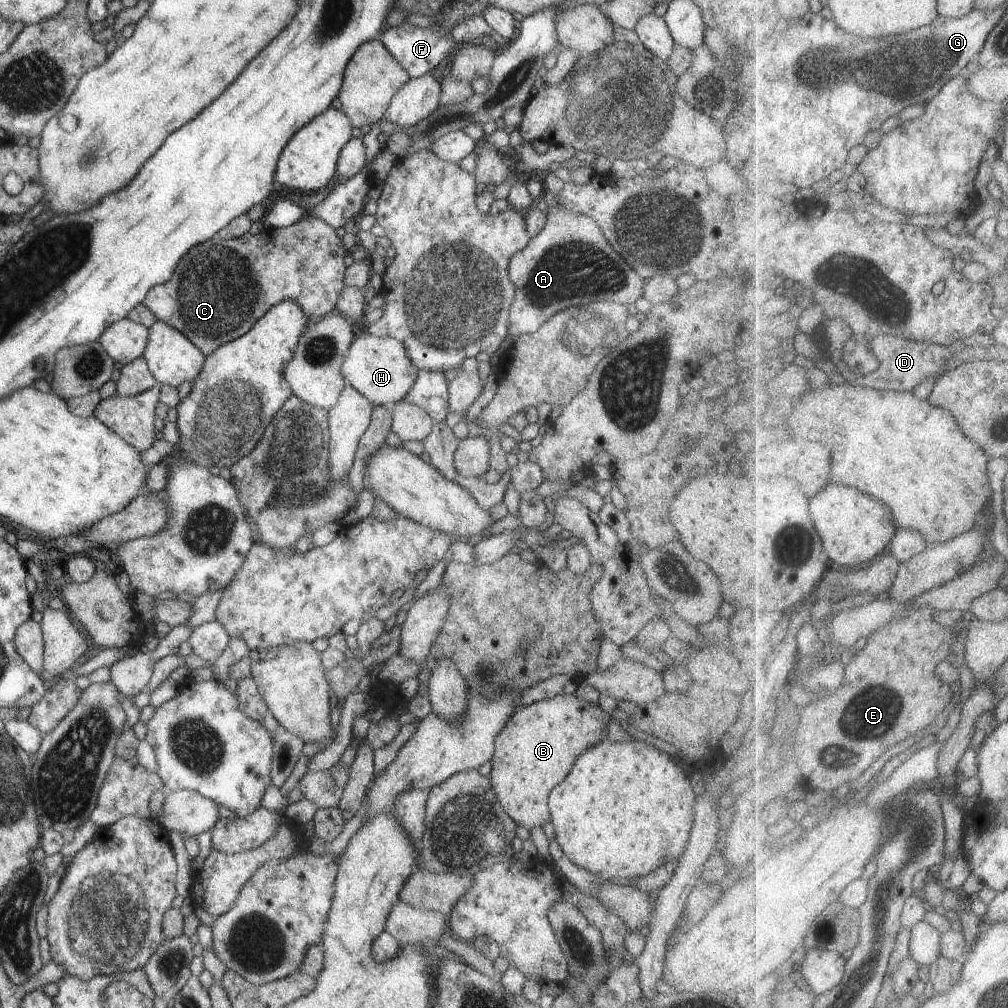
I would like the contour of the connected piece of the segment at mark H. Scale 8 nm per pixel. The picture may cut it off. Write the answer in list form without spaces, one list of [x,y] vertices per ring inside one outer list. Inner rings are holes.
[[[364,333],[355,338],[340,370],[347,380],[346,384],[356,388],[370,403],[390,408],[406,397],[419,372],[410,362],[406,346],[402,342],[389,337],[377,338],[371,333]]]

